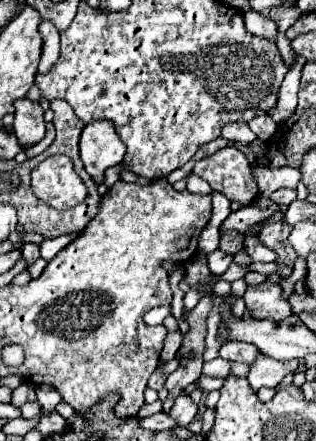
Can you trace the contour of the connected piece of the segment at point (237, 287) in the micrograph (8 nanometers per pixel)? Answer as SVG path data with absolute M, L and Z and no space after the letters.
M241 278L241 280L235 280L235 282L231 282L231 292L229 292L229 296L225 298L225 304L231 308L231 304L229 304L229 298L243 298L245 290L247 290L247 284L245 284L245 280L243 280L243 278Z

